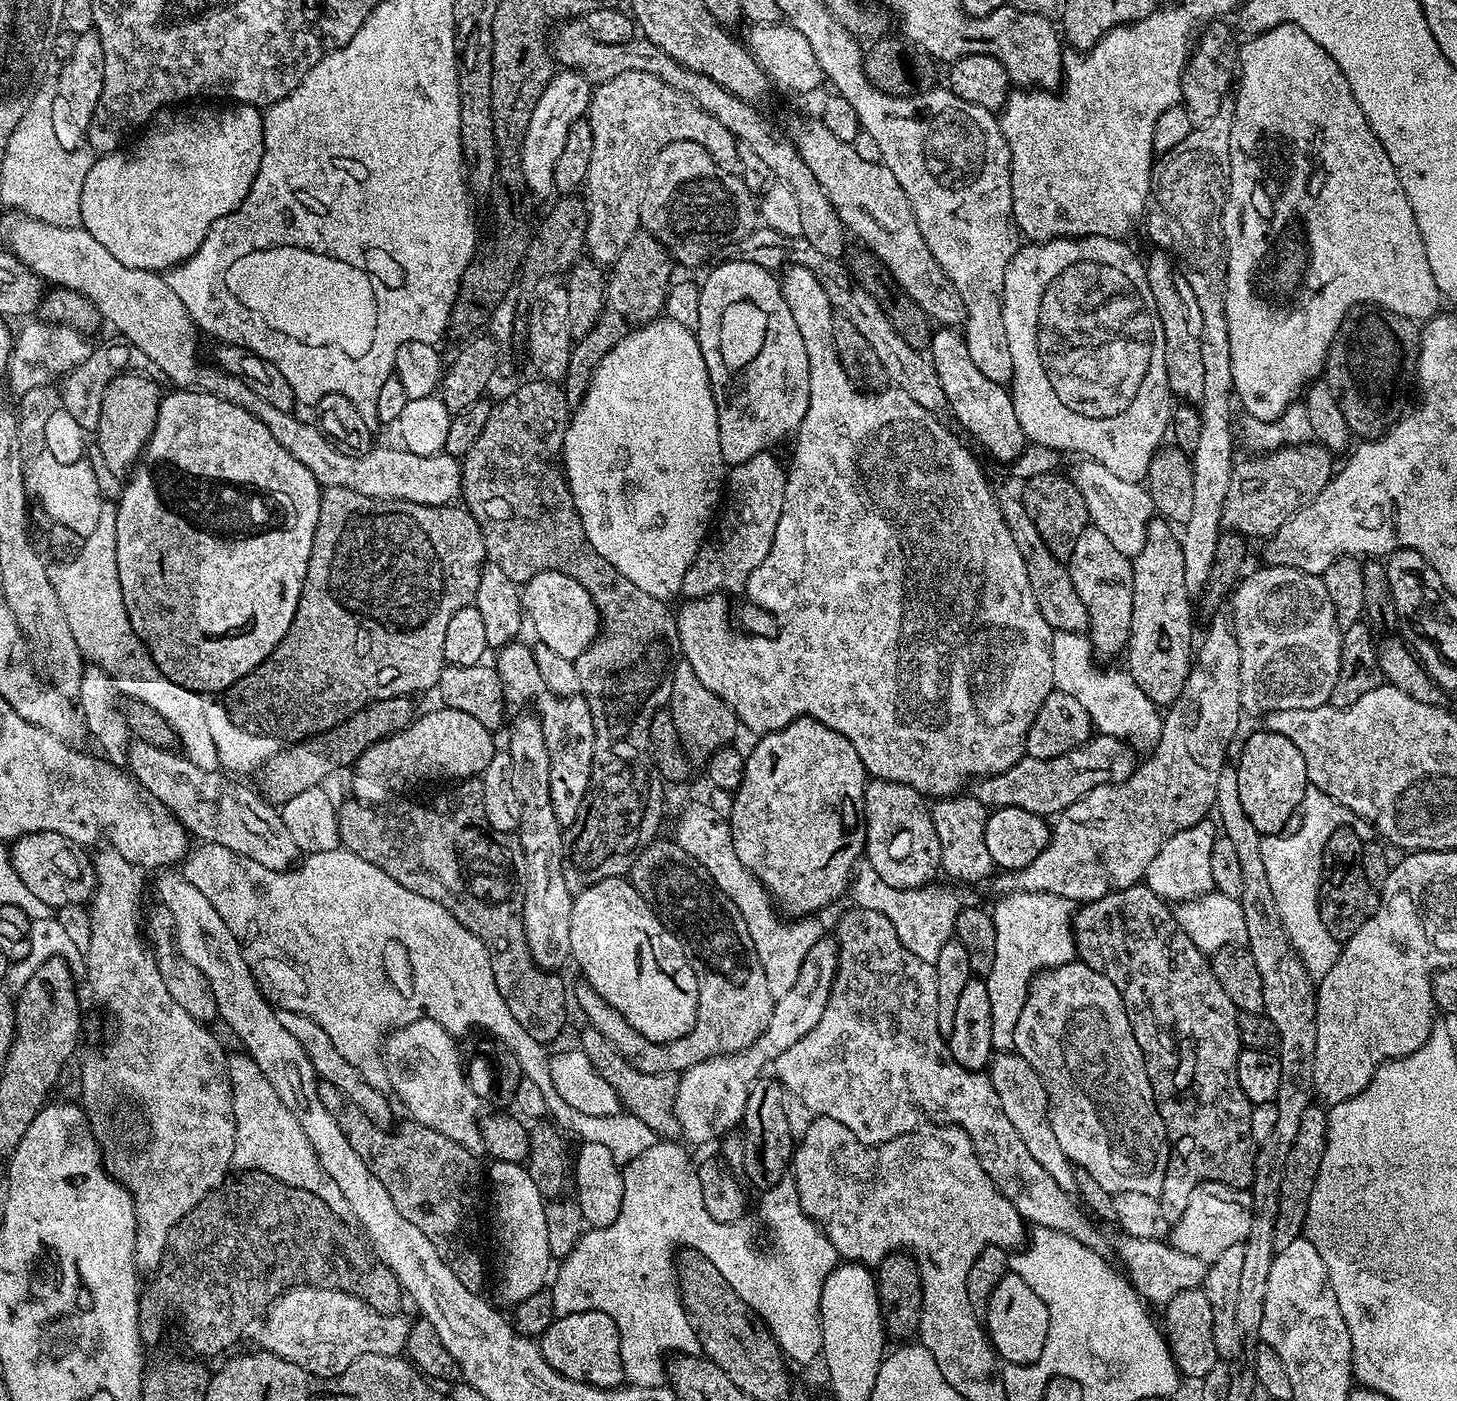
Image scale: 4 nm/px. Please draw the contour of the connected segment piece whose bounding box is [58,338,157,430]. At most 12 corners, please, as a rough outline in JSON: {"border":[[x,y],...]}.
{"border":[[123,338],[97,343],[58,384],[59,403],[96,428],[104,388],[156,364]]}

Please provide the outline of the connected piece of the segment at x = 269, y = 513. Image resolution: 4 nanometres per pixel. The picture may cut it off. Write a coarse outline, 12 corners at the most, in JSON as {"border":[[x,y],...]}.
{"border":[[172,390],[116,506],[130,626],[231,689],[282,642],[322,485]]}

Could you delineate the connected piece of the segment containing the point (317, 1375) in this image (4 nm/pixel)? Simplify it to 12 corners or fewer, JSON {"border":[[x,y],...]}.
{"border":[[296,1285],[257,1345],[336,1379],[405,1351],[411,1323],[350,1292]]}

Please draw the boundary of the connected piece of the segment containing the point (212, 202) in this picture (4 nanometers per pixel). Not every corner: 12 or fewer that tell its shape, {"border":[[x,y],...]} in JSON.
{"border":[[253,104],[172,106],[93,159],[80,223],[163,273],[250,194]]}

